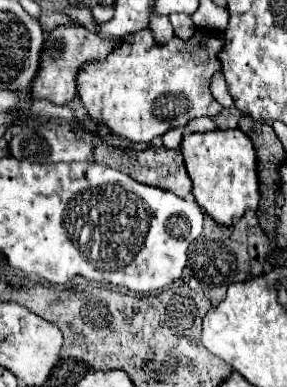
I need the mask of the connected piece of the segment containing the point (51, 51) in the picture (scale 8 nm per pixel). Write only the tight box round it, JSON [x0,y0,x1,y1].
[32,25,122,105]

